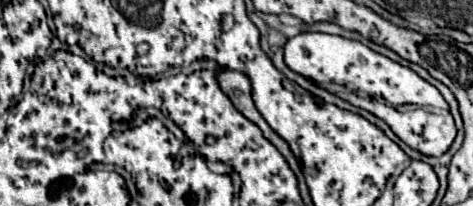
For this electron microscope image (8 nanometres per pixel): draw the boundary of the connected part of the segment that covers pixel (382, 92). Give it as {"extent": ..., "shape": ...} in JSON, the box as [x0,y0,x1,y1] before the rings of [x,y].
{"extent":[284,31,456,157],"shape":[[[306,31],[286,41],[284,59],[292,71],[316,81],[320,87],[336,93],[348,103],[384,119],[408,147],[424,155],[440,157],[448,151],[456,137],[456,125],[442,93],[410,67],[404,67],[372,51],[360,41],[348,41],[344,37],[330,37],[326,33]]]}

